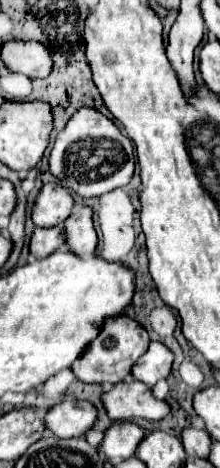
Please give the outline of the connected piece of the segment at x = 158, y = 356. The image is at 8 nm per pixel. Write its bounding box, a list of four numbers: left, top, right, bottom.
[132,343,172,387]

